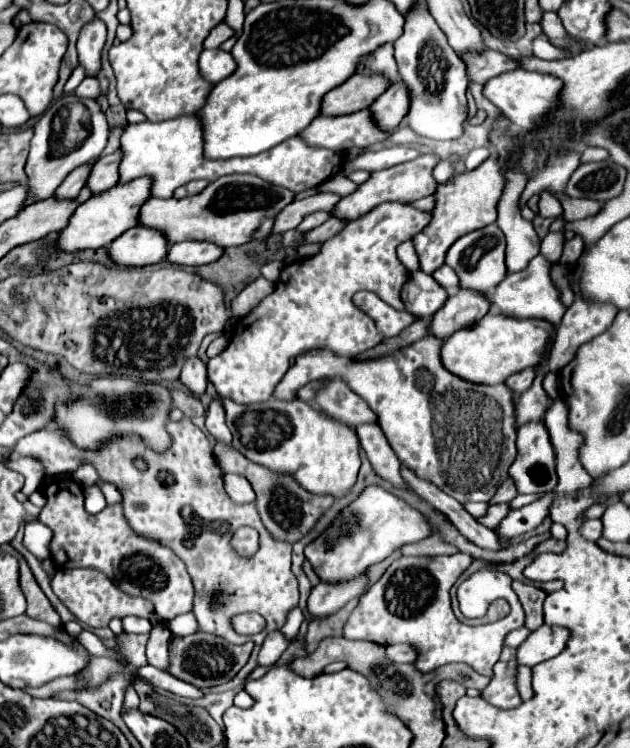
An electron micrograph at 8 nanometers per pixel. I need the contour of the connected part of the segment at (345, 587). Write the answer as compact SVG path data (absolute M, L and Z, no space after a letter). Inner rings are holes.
M366 574L360 580L350 580L350 582L334 584L334 586L320 582L308 598L308 612L312 616L332 614L340 610L352 598L358 598L364 590L364 584L366 584Z

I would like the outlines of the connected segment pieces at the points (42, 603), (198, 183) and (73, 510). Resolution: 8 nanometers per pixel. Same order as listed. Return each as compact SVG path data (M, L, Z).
M20 558L20 586L22 586L22 592L24 592L26 600L28 600L26 614L30 618L44 620L44 622L60 628L60 624L62 624L60 616L56 614L56 610L52 608L52 604L48 602L48 598L44 596L44 592L36 584L36 580L32 576L32 570L30 570L30 566L26 564L24 558Z
M192 180L192 182L184 184L184 186L180 186L180 188L174 192L174 196L176 196L176 198L180 198L180 196L192 196L192 194L196 194L196 192L202 192L208 184L210 184L208 180Z
M58 478L48 485L44 494L48 504L40 512L40 522L52 528L54 538L50 544L52 560L64 568L96 568L110 576L118 588L132 596L142 596L154 602L156 614L166 620L192 610L192 582L184 562L164 548L158 540L138 536L126 522L122 502L106 506L100 514L92 516L84 510L84 494L72 478Z

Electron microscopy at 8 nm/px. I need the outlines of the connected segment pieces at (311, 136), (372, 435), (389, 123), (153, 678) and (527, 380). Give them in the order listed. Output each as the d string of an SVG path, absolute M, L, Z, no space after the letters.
M366 108L346 116L318 116L300 136L304 136L308 144L318 144L320 148L350 150L386 142L390 132L380 130L372 118L372 112Z
M378 422L374 424L360 424L356 426L356 434L360 438L360 446L368 454L374 470L390 480L394 486L406 486L400 476L400 460L396 458L394 450L390 448L384 432L380 430Z
M398 78L398 82L392 84L370 108L372 112L376 112L376 122L380 122L382 128L398 128L398 124L404 122L410 108L406 84Z
M148 664L140 667L137 673L147 681L151 682L155 687L170 691L176 695L190 699L198 699L203 696L201 689Z
M530 366L530 368L524 368L524 370L508 376L506 384L508 384L508 388L512 388L516 394L522 394L526 388L530 388L532 380L536 378L536 374L538 374L538 368L536 368L536 366Z

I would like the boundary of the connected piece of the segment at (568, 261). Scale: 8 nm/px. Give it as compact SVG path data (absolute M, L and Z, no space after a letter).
M577 234L570 240L566 240L560 262L564 265L576 265L578 258L584 249L584 242Z

